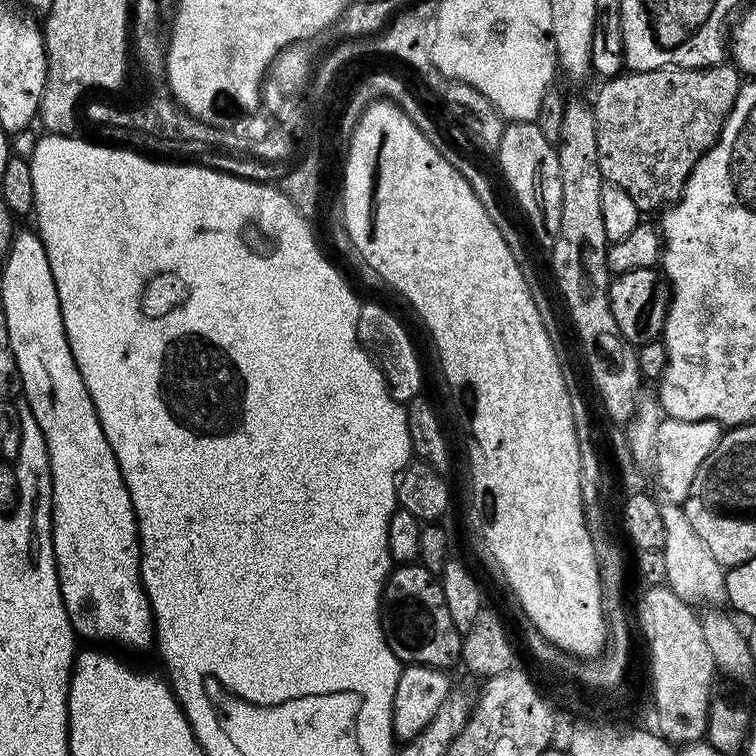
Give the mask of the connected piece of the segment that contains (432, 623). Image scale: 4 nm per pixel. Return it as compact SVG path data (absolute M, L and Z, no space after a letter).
M419 562L393 567L384 583L380 603L384 637L401 665L421 664L452 670L455 664L461 663L462 634L454 626L454 618L450 618L444 587L429 568Z

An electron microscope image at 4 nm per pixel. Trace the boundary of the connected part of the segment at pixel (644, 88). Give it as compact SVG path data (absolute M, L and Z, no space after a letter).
M728 62L715 64L713 68L665 66L652 68L649 72L628 70L605 79L592 104L598 134L598 166L605 181L626 190L642 210L679 197L692 167L720 137L724 120L740 93L741 83L741 73Z

